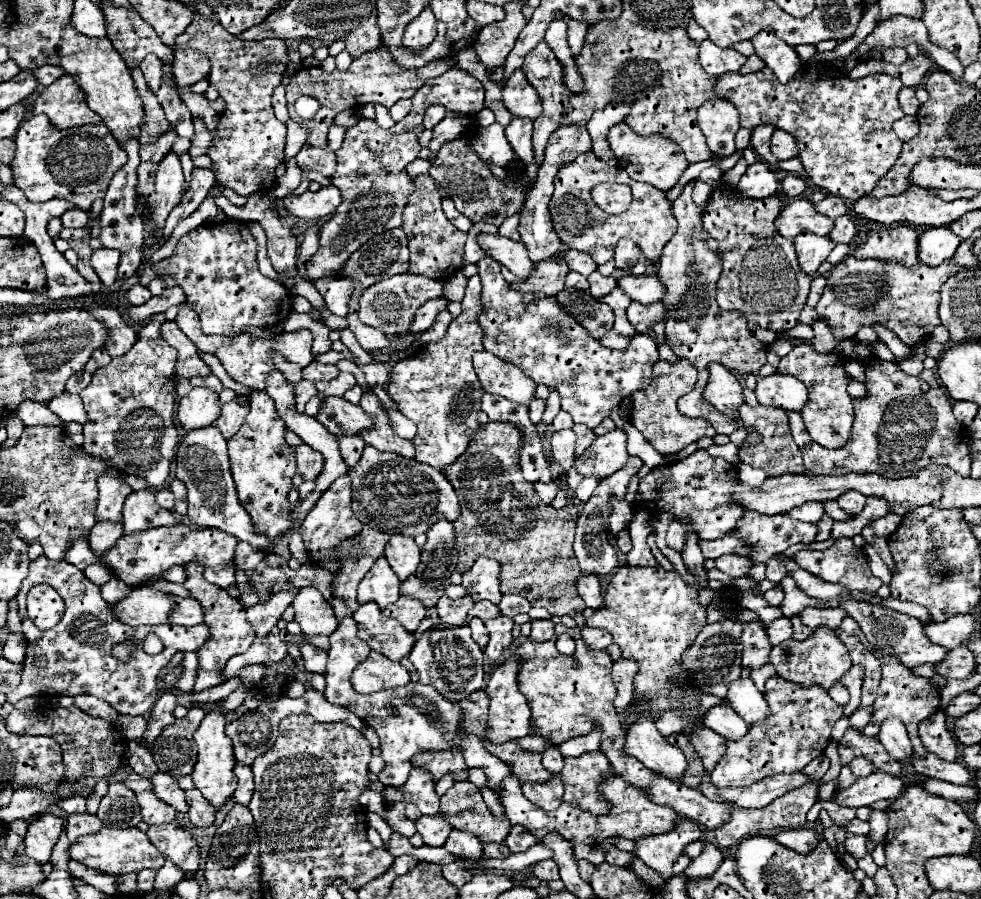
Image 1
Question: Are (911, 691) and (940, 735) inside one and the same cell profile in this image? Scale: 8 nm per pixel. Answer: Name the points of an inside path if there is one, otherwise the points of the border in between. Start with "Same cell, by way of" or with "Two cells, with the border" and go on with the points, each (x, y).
Two cells, with the border (929, 753), (920, 740), (918, 728), (922, 720), (927, 720), (940, 709)

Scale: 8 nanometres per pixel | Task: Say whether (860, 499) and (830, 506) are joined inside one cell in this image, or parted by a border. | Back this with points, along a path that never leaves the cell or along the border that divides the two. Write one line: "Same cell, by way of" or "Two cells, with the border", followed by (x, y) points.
Two cells, with the border (837, 500), (838, 504), (840, 505), (840, 508), (842, 508), (843, 511), (849, 512), (853, 515)

